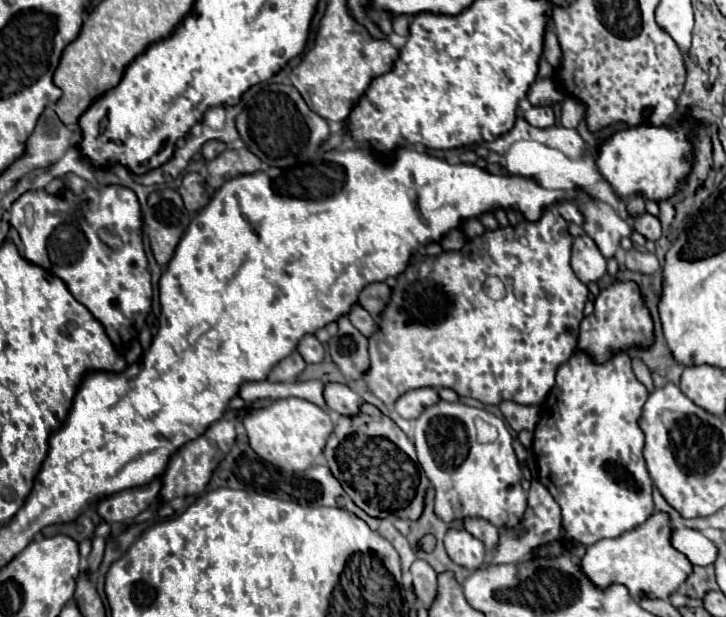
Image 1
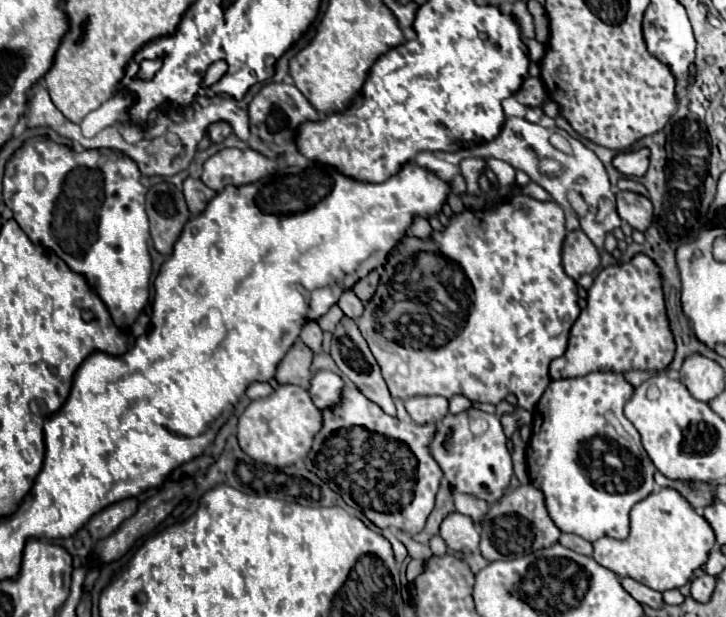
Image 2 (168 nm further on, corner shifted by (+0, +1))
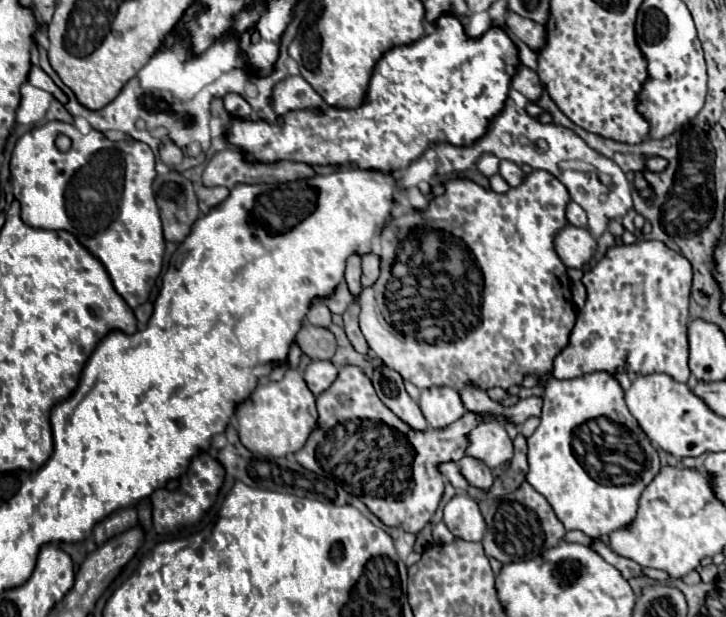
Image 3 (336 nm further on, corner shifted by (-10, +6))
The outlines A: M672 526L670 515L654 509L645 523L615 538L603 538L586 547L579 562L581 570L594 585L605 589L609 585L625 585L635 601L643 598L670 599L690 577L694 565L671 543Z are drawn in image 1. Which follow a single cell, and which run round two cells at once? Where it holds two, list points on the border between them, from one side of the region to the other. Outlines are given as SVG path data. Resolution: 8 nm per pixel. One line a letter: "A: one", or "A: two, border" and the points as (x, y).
A: one

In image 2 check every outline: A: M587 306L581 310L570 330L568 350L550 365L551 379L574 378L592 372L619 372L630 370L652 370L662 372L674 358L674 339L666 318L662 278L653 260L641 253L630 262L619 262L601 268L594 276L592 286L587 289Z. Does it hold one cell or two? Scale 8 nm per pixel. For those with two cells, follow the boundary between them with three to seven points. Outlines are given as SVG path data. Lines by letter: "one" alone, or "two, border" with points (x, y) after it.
A: one

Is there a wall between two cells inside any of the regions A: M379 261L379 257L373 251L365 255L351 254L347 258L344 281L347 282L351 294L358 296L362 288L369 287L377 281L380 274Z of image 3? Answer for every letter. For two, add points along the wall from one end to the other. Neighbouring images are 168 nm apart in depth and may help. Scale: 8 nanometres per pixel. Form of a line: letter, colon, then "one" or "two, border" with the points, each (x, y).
A: two, border (362, 255), (361, 274), (359, 277), (362, 287)

